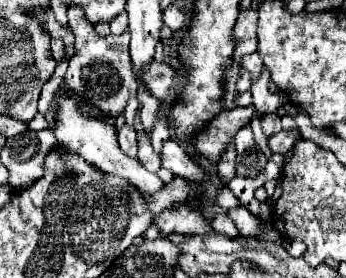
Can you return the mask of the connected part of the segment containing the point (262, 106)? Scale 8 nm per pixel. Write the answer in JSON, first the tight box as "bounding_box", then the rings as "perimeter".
{"bounding_box":[251,70,283,114],"perimeter":[[[263,70],[263,74],[259,76],[259,80],[252,84],[251,94],[253,94],[253,106],[257,108],[259,114],[267,114],[267,112],[277,112],[283,106],[283,94],[271,94],[267,88],[269,82],[269,72]]]}

